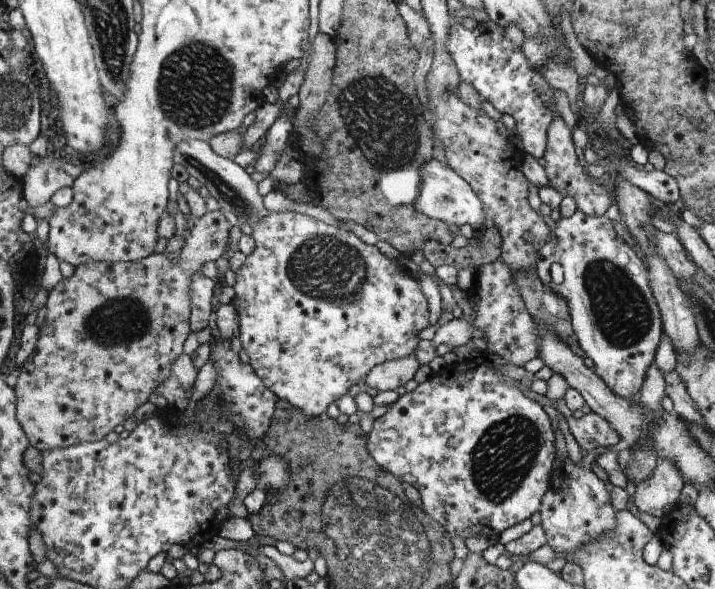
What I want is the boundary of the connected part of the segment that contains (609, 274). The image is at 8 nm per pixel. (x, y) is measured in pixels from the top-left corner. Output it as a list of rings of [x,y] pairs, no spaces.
[[[576,211],[571,217],[561,217],[558,220],[558,228],[551,230],[550,238],[542,245],[538,251],[536,271],[539,279],[552,291],[555,295],[561,296],[566,300],[569,306],[570,318],[578,344],[585,352],[586,357],[594,362],[592,370],[602,377],[605,383],[614,391],[615,395],[630,399],[636,392],[641,390],[641,386],[648,376],[650,365],[656,361],[658,345],[661,344],[663,322],[660,322],[660,313],[656,306],[656,299],[653,290],[649,286],[649,278],[646,278],[646,267],[642,264],[642,260],[636,256],[636,252],[624,242],[624,239],[616,232],[613,220],[608,219],[605,215],[590,216],[583,212]]]

